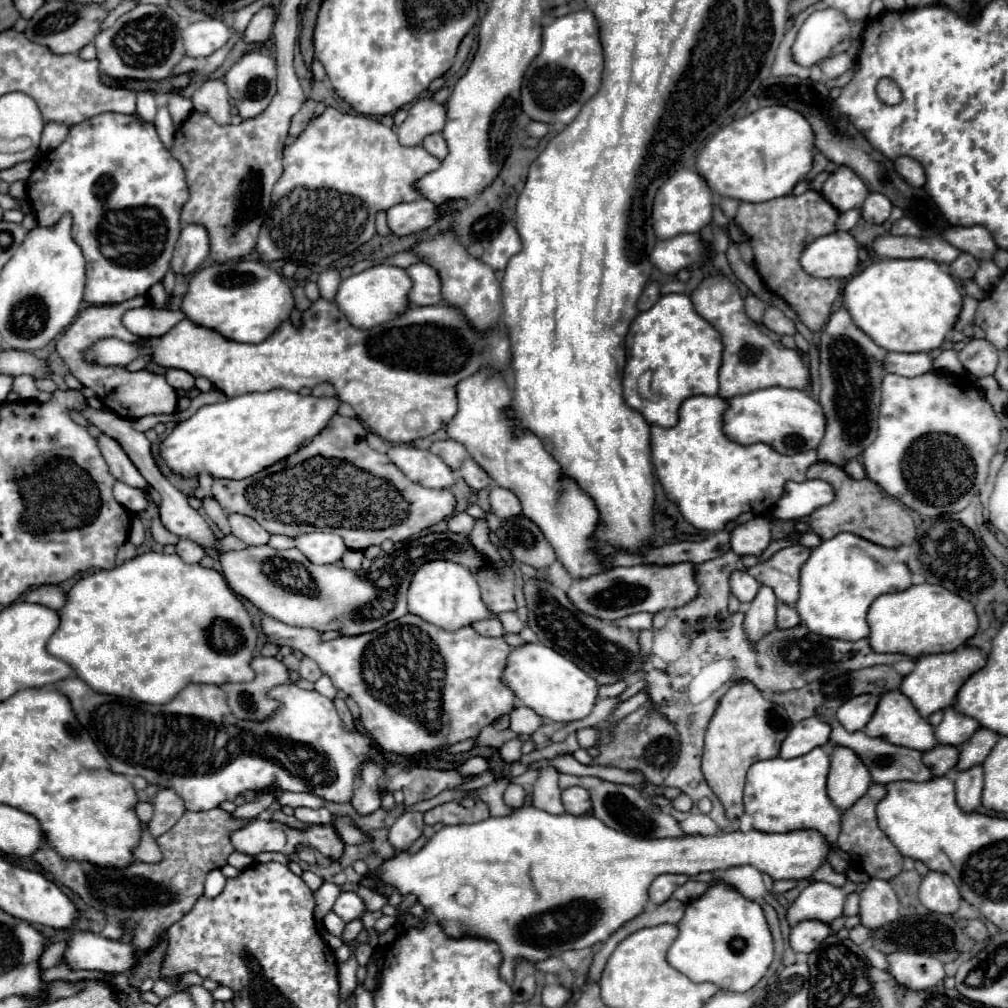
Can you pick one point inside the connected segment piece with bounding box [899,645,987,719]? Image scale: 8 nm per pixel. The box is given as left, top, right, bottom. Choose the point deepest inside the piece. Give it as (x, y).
(933, 685)

